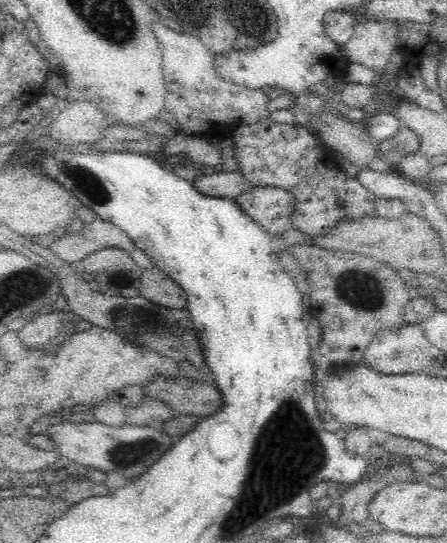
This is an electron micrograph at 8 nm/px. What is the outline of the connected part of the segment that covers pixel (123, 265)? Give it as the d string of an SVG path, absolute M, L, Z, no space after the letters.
M103 248L85 256L80 262L82 272L96 276L113 271L123 274L135 273L135 264L130 255L120 248Z

